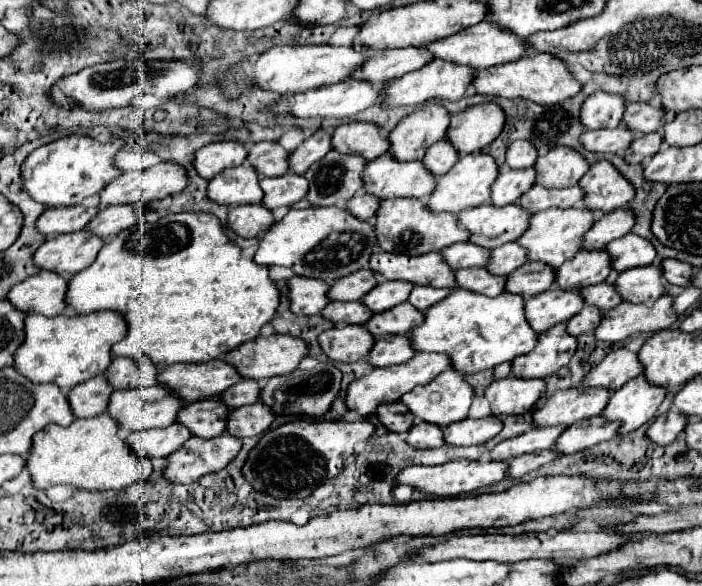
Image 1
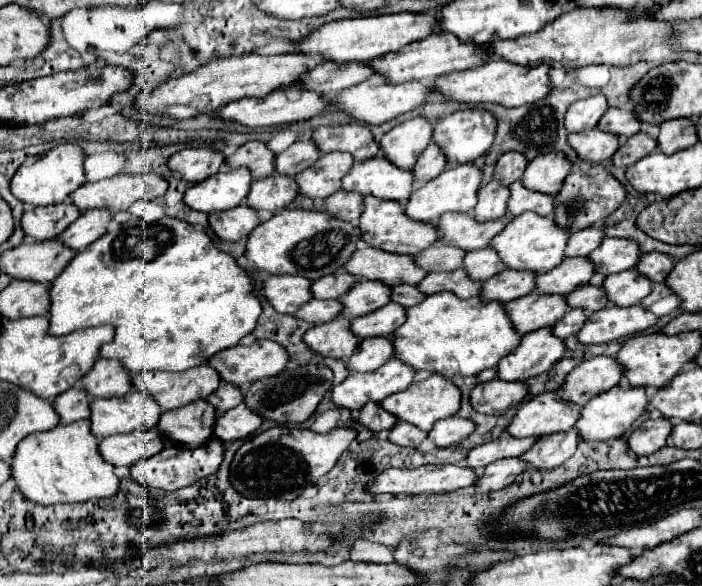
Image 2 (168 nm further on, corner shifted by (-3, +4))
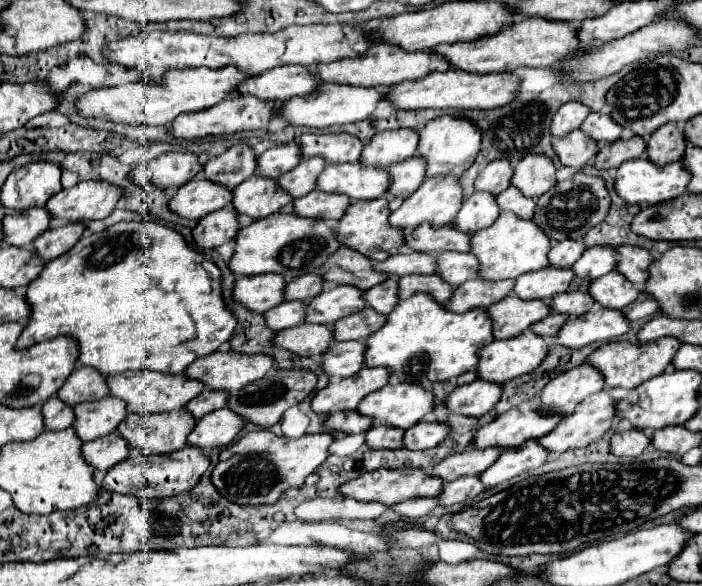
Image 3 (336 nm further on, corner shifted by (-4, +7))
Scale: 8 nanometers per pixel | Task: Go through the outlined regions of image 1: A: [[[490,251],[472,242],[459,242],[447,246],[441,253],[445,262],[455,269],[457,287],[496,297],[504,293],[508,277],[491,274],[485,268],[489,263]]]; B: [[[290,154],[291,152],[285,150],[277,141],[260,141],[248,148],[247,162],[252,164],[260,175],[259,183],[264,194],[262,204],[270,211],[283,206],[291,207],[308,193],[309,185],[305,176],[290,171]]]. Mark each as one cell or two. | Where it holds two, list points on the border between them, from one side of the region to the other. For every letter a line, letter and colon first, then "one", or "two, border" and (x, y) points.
A: two, border (484, 267), (461, 267), (455, 270)
B: two, border (289, 171), (275, 176), (260, 176)

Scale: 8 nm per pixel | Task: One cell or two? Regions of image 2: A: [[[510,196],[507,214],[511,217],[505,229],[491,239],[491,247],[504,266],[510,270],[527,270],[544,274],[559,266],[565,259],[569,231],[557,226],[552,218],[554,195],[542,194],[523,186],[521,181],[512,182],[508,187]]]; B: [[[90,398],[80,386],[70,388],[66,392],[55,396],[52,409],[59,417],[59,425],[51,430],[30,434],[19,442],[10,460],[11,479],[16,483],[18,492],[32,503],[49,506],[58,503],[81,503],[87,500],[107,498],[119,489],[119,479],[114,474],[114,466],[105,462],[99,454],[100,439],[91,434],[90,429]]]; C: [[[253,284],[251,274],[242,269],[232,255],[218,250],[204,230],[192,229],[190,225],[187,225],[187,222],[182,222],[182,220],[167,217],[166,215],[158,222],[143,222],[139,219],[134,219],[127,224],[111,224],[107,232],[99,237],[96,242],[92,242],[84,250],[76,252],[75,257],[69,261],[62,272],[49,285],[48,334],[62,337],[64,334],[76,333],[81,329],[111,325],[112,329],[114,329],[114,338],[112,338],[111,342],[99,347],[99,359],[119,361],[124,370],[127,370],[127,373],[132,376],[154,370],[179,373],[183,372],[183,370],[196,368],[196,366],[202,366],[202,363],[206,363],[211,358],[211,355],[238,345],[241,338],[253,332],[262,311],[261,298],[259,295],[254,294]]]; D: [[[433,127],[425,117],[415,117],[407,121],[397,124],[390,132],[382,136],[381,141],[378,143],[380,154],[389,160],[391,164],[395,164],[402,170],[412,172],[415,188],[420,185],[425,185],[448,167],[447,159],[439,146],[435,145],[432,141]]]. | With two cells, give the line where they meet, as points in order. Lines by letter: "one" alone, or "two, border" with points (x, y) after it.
A: two, border (551, 217), (539, 215), (528, 210), (511, 218)
B: two, border (87, 419), (78, 419), (68, 424), (59, 424)
C: one
D: two, border (432, 141), (414, 161), (414, 165), (410, 170)

